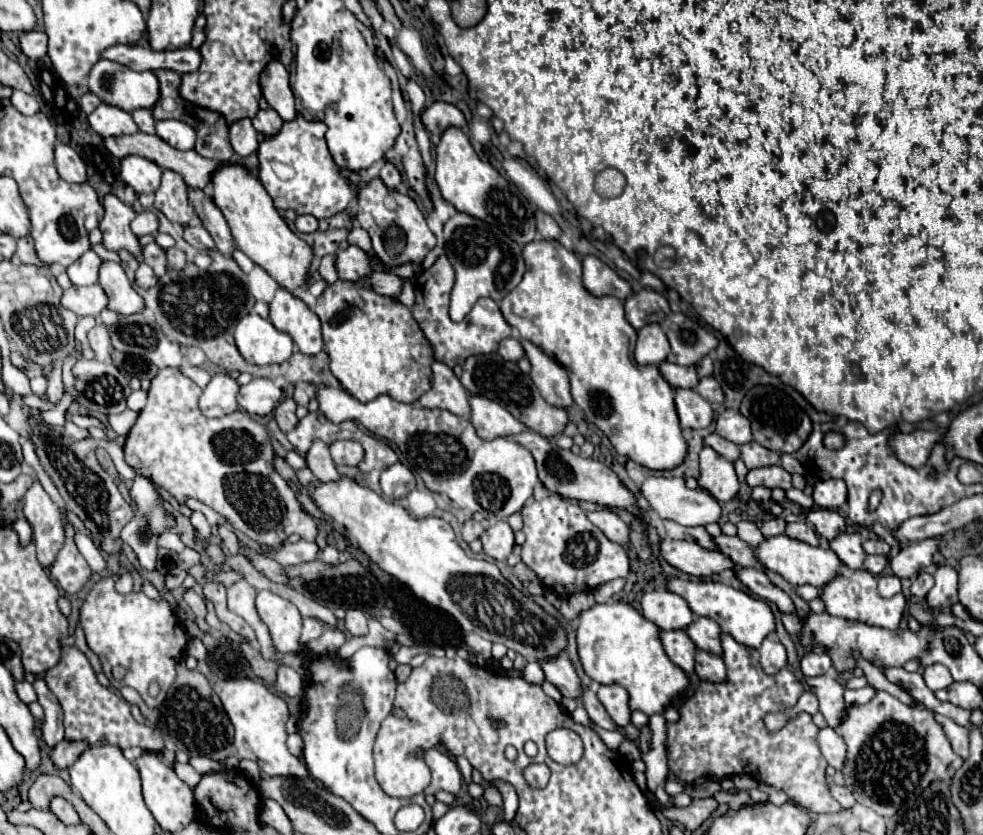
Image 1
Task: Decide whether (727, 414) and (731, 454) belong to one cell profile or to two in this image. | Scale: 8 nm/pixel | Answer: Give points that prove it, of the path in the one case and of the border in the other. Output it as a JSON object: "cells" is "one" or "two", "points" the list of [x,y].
{"cells":"two","points":[[713,430],[716,433],[718,433],[720,437],[724,437],[724,439],[728,439],[728,441],[732,441],[732,443],[735,443],[739,446]]}

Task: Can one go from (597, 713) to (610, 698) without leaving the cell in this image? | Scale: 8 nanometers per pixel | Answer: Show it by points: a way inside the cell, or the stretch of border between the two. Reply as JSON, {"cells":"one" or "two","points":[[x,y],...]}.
{"cells":"two","points":[[595,690],[600,703],[602,703],[618,729]]}

